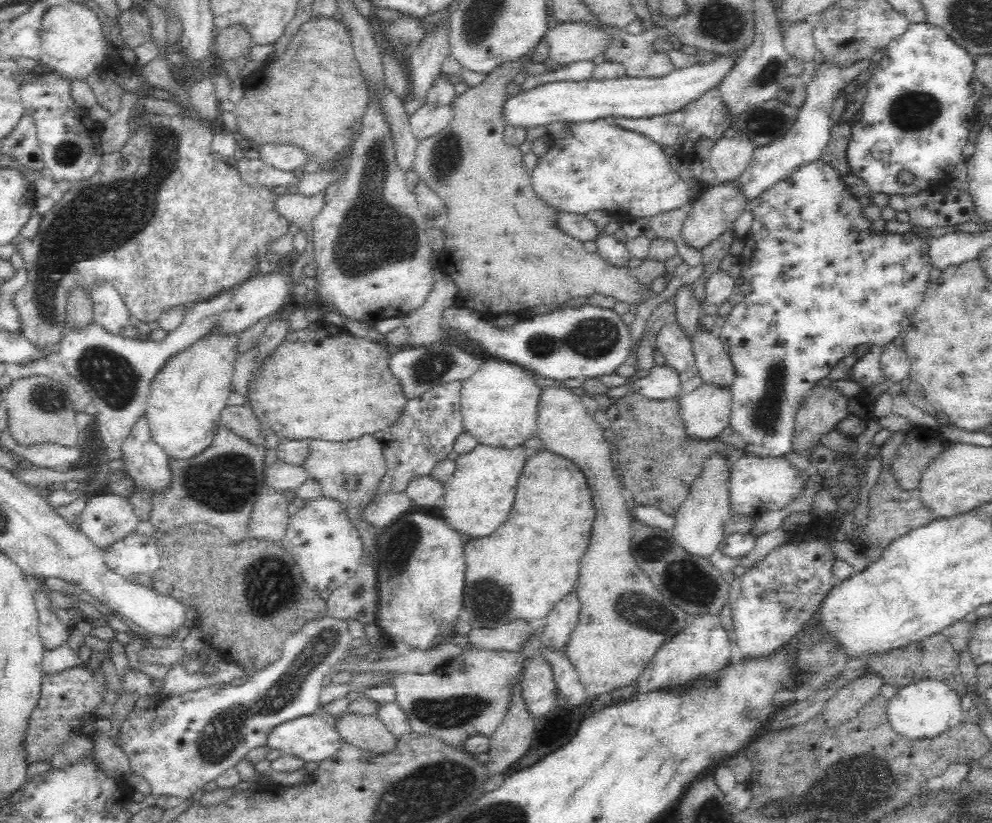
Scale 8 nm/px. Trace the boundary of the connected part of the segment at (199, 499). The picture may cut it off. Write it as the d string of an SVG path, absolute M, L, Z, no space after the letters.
M221 424L216 438L207 450L189 460L170 460L169 466L173 475L171 487L164 494L152 494L152 514L149 521L156 529L167 531L190 523L208 523L218 528L226 537L226 541L240 542L247 537L249 518L264 484L266 446L252 443L240 433L235 433Z

